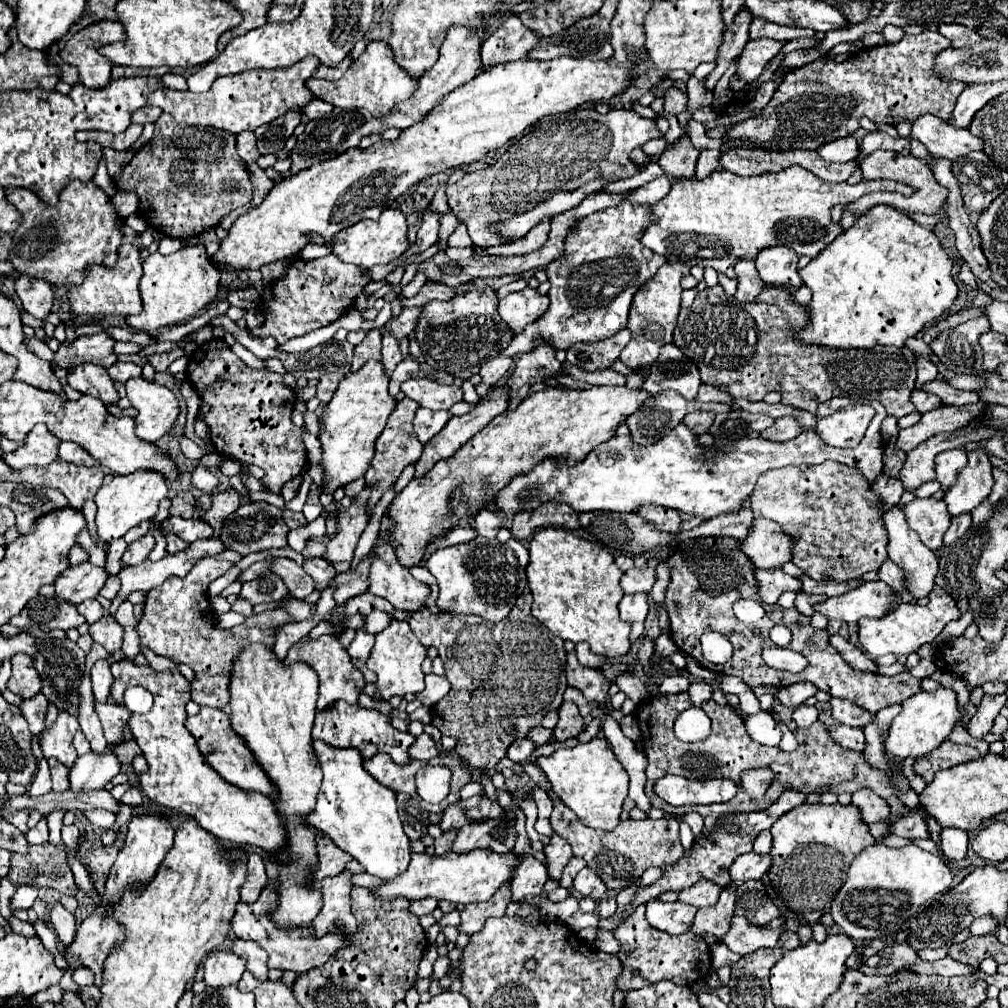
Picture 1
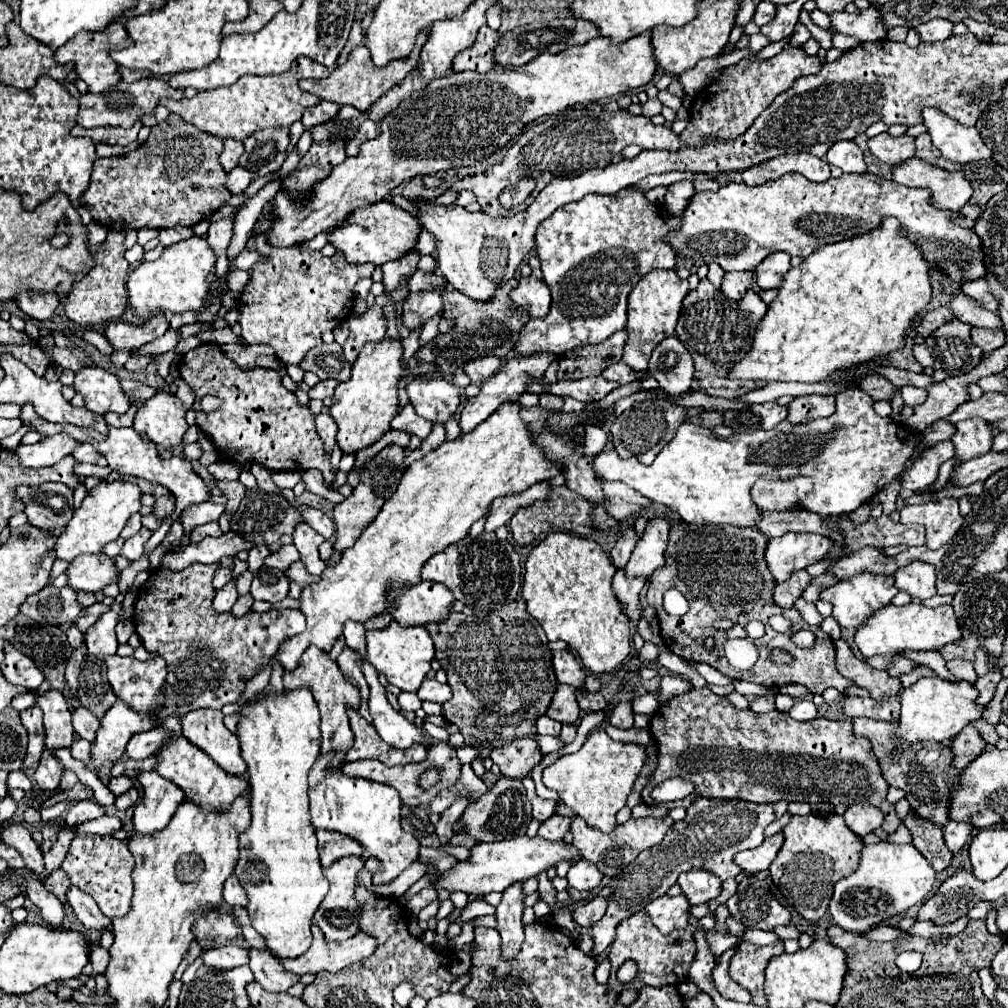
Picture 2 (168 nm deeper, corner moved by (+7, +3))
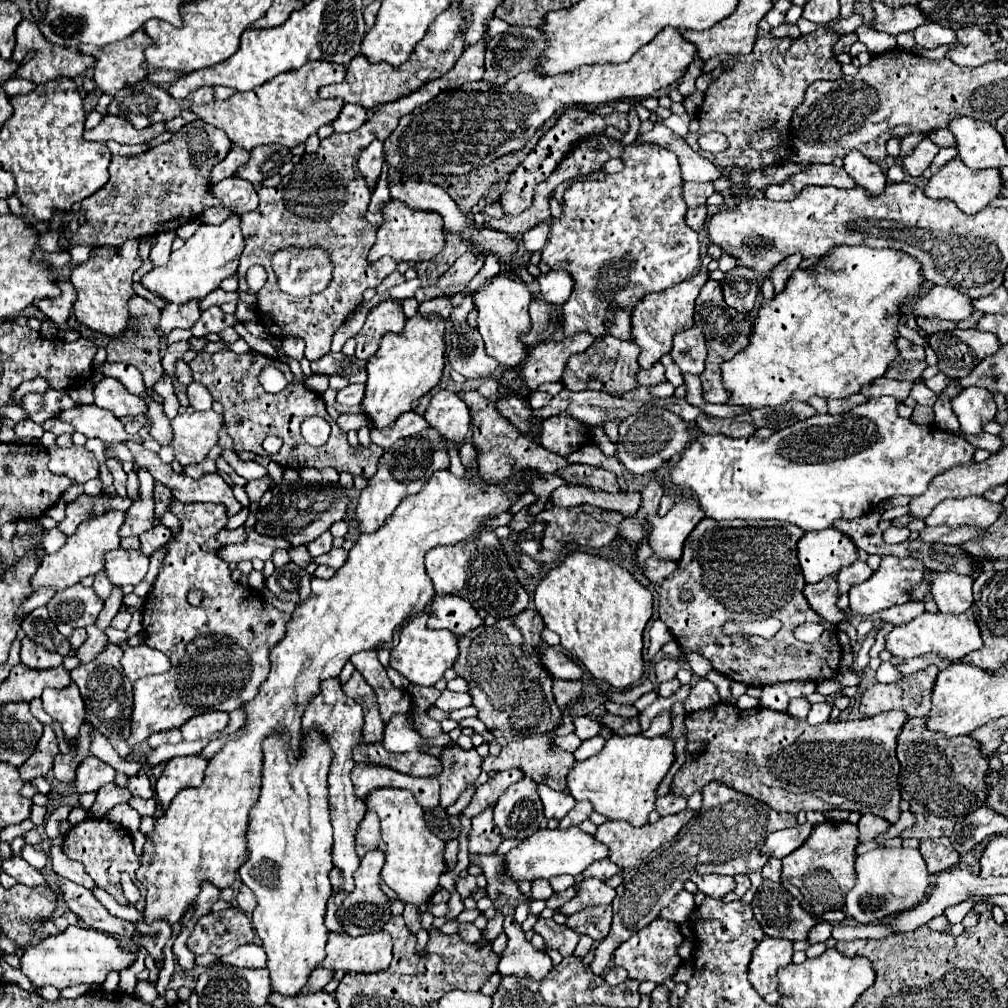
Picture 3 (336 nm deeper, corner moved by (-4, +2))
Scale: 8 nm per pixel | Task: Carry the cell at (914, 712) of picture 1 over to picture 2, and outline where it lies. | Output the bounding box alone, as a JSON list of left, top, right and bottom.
[899,677,985,741]

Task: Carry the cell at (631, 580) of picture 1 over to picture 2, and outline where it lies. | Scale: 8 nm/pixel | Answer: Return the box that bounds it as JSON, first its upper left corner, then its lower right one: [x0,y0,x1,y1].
[625,515,671,577]

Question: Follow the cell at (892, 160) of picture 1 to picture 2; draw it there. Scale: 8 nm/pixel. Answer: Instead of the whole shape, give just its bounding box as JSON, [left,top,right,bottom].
[893,159,973,211]

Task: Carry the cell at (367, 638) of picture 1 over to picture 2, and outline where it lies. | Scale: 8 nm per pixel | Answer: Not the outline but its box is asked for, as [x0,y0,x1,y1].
[337,647,371,723]

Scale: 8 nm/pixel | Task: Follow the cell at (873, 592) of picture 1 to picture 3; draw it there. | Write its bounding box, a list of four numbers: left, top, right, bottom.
[848,556,928,616]

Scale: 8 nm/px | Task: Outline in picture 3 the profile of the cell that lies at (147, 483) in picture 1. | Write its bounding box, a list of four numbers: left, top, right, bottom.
[32,512,124,590]

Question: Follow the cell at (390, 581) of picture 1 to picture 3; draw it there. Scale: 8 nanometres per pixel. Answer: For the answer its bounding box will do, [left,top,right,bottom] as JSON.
[428,596,482,634]

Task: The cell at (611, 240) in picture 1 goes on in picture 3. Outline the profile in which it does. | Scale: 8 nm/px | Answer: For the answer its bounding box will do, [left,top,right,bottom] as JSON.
[542,144,700,338]

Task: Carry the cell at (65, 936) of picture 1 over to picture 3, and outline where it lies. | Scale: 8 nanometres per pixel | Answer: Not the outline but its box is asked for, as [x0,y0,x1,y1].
[2,858,46,888]

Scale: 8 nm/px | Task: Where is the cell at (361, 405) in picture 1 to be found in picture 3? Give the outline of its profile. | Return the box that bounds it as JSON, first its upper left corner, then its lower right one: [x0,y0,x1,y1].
[362,314,444,428]

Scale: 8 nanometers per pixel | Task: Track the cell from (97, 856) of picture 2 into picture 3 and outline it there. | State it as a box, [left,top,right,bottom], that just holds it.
[64,818,146,912]

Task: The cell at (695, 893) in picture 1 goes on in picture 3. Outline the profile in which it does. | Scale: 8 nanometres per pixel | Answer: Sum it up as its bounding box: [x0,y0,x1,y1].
[690,874,734,898]

